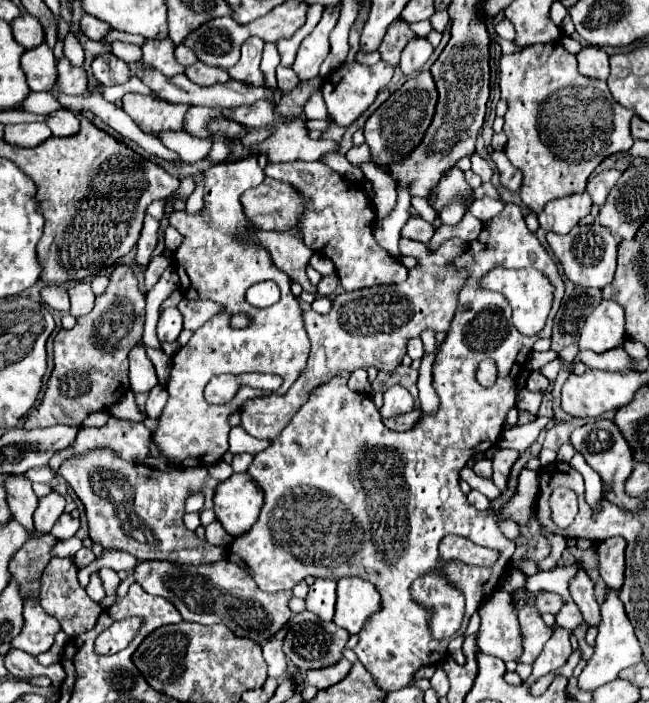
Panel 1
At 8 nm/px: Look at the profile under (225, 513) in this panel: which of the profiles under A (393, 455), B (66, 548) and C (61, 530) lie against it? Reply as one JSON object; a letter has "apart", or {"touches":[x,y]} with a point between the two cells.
{"A":{"touches":[261,507]},"B":"apart","C":"apart"}

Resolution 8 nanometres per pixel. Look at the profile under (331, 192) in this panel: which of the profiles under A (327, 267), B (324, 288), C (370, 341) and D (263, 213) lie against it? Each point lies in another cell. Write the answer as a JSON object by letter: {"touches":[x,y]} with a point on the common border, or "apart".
{"A":{"touches":[327,258]},"B":{"touches":[337,276]},"C":{"touches":[380,284]},"D":{"touches":[299,192]}}

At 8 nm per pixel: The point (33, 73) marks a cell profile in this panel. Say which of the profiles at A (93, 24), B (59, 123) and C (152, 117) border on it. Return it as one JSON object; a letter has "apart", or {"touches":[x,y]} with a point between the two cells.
{"A":"apart","B":"apart","C":"apart"}

